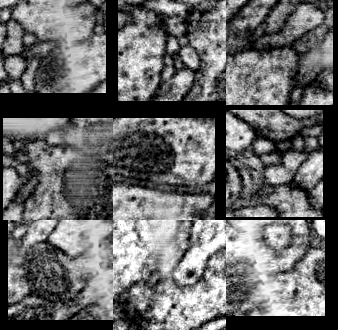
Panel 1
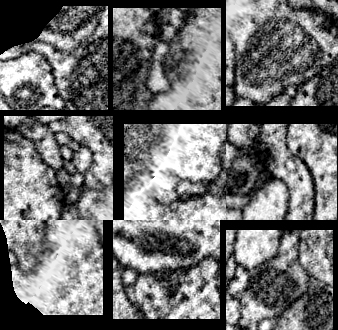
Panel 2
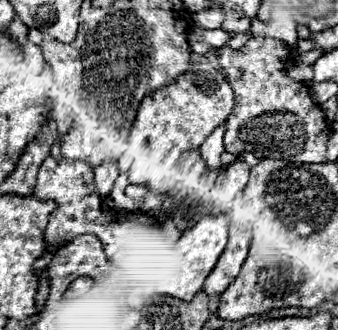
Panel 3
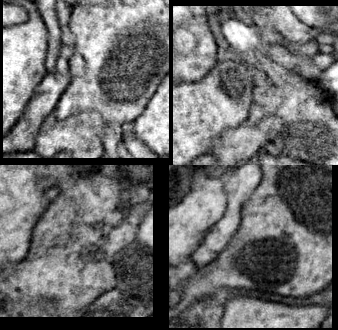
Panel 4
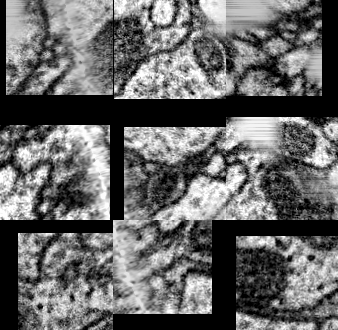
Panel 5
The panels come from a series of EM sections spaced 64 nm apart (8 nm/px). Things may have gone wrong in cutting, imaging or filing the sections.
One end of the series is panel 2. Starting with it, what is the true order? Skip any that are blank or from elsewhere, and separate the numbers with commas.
2, 3, 4, 5, 1

